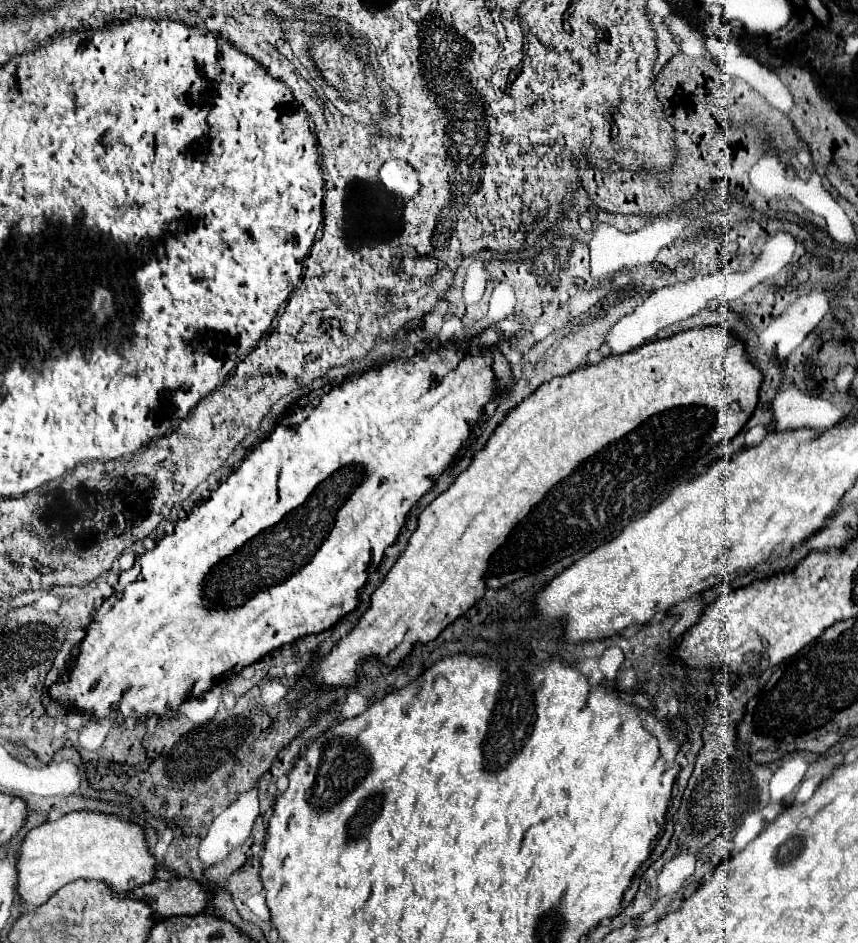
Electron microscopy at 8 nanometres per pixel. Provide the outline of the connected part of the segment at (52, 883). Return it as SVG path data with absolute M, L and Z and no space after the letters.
M71 812L61 816L59 820L45 822L33 828L17 850L15 866L17 866L17 892L21 896L21 902L33 908L45 904L59 888L75 880L97 880L103 882L113 894L123 894L151 882L155 876L155 860L147 850L143 830L131 822L125 822L115 816L105 816L99 812Z

